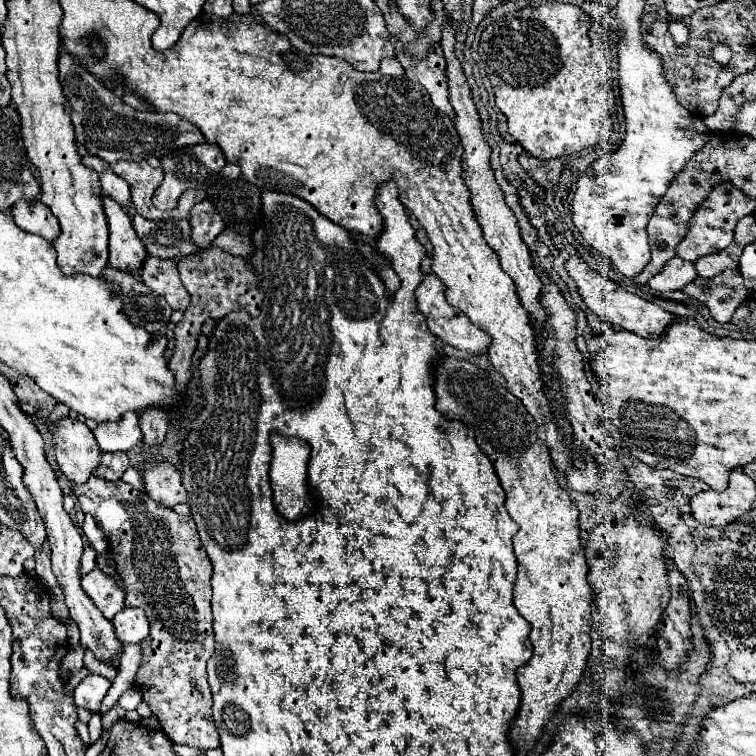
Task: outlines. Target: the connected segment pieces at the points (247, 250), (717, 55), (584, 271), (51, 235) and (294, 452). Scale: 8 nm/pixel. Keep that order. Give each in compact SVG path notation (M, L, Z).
M223 230L215 240L213 240L213 246L225 250L225 252L231 252L233 256L249 256L253 252L253 246L251 246L251 240L249 236L243 236L239 232L233 232L233 230Z
M720 44L713 48L711 55L717 63L721 64L722 66L726 66L730 61L730 55L732 55L732 52L728 46Z
M577 254L569 256L569 260L565 262L565 270L571 276L571 280L575 282L575 286L579 288L579 294L581 294L585 306L591 312L595 312L603 322L609 322L609 324L613 324L617 328L635 332L635 334L639 334L643 338L659 338L675 318L671 312L663 310L661 306L623 290L617 282L613 282L613 280L601 276L599 272L591 270Z
M19 200L11 208L11 214L15 224L25 232L43 236L49 242L59 236L59 222L41 200Z
M281 434L271 436L273 446L273 458L271 458L271 488L273 488L273 500L275 508L287 518L297 520L299 516L307 514L313 504L307 488L307 460L309 460L309 446L301 438L285 438Z

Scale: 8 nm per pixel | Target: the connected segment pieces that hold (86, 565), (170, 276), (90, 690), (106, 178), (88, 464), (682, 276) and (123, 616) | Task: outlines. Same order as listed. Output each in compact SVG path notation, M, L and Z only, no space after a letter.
M89 546L83 550L83 556L81 556L81 570L83 570L83 572L81 572L81 574L87 574L89 570L95 568L95 556L97 556L97 554L95 554Z
M149 256L139 268L141 280L157 294L161 294L173 310L185 310L189 306L189 292L179 280L177 262Z
M87 674L79 686L75 688L73 692L73 698L75 698L75 704L77 706L85 706L93 712L99 712L99 704L101 700L105 698L107 690L109 690L111 682L105 678L105 676L99 676L99 674Z
M87 154L83 156L81 160L85 166L93 168L99 172L99 182L101 182L101 188L103 188L103 194L111 196L115 202L119 202L121 206L129 206L131 202L131 194L129 194L129 184L125 184L125 180L121 176L117 176L111 166L105 162L105 160L97 160L97 156L93 154Z
M65 416L47 426L55 442L55 458L61 472L77 484L83 484L99 464L101 448L93 432L77 418Z
M673 256L669 264L665 264L665 268L649 280L649 286L653 292L663 294L669 290L681 290L687 282L693 282L695 278L695 266L687 260L681 260L679 256Z
M125 608L113 618L115 632L123 644L141 642L149 634L149 622L141 608Z

